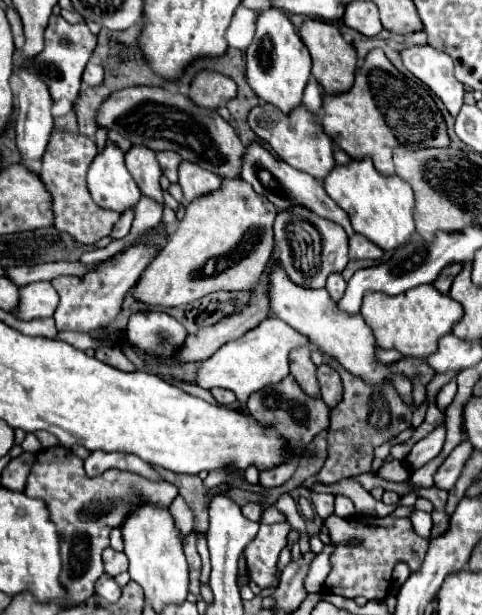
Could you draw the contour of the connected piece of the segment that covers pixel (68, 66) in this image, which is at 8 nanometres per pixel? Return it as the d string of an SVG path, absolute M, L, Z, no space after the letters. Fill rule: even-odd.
M50 16L50 24L44 30L44 50L36 54L36 62L32 62L34 66L28 66L28 70L36 70L36 74L44 78L50 96L54 100L66 98L74 102L80 92L80 78L84 66L90 60L94 48L96 48L96 36L88 30L86 24L68 24L62 16Z

